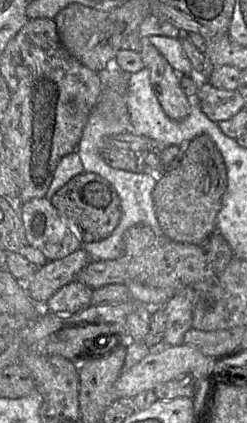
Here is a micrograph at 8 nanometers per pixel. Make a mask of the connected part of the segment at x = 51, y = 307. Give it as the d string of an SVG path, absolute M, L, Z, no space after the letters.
M72 281L67 285L61 287L57 292L55 292L45 304L38 304L38 305L45 305L45 308L52 313L58 314L73 314L79 312L90 305L92 305L92 293L93 289L84 285L78 281Z

